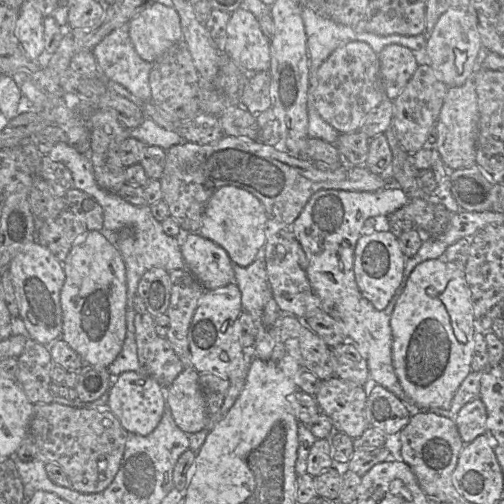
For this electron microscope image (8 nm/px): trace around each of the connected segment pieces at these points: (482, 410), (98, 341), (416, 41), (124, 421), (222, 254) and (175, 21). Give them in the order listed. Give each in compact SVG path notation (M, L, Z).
M477 398L465 404L459 410L454 422L465 444L480 435L485 435L488 431L487 411L483 401Z
M99 231L79 237L63 262L65 282L61 289L61 338L91 366L107 368L120 353L126 336L126 267L117 247Z
M306 5L301 6L301 16L303 19L308 47L309 69L311 68L311 75L316 75L320 66L329 58L329 56L339 47L351 42L364 42L368 44L373 51L380 56L382 51L390 45L400 45L411 49L416 53L422 61L425 60L425 49L428 44L428 39L424 37L405 37L399 35L380 36L377 34L358 31L349 26L334 22L328 18L316 14L312 9Z
M144 372L121 373L113 380L107 395L107 408L130 434L142 436L150 434L160 422L166 405L165 388Z
M188 233L180 242L181 253L188 269L207 290L234 282L233 263L227 252L200 235Z
M156 3L136 15L129 23L129 35L138 55L154 64L172 46L183 40L180 16L172 5Z

